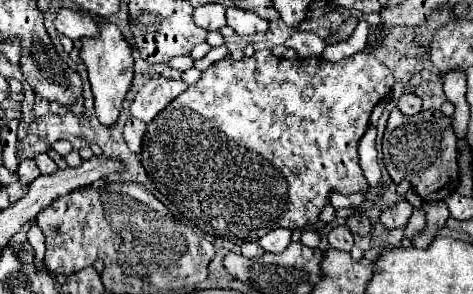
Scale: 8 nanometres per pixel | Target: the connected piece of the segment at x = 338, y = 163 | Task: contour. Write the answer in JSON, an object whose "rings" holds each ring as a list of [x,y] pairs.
{"rings":[[[260,50],[250,58],[242,58],[240,62],[232,58],[224,58],[220,62],[214,62],[204,74],[202,80],[194,86],[188,86],[186,92],[182,92],[174,102],[170,102],[148,126],[146,134],[142,140],[142,152],[140,152],[140,162],[148,176],[152,178],[154,186],[164,194],[164,196],[176,196],[176,208],[180,212],[186,212],[192,220],[194,226],[200,222],[210,226],[212,236],[232,240],[232,242],[248,242],[248,240],[260,240],[266,232],[274,228],[306,228],[308,224],[318,222],[318,214],[326,204],[330,204],[330,194],[340,192],[340,194],[354,194],[354,192],[364,192],[368,188],[368,182],[362,174],[362,168],[358,164],[358,142],[362,134],[368,128],[370,114],[374,106],[386,98],[392,92],[394,86],[394,76],[392,72],[380,64],[370,52],[358,52],[346,60],[340,62],[328,62],[324,58],[274,58],[270,50]]]}

